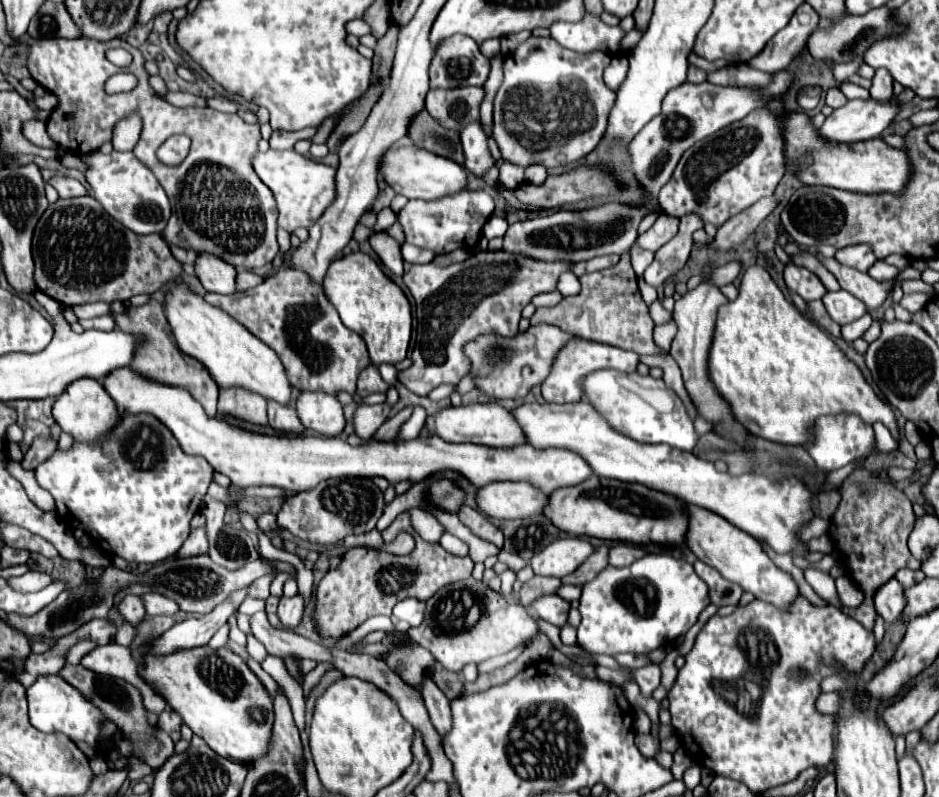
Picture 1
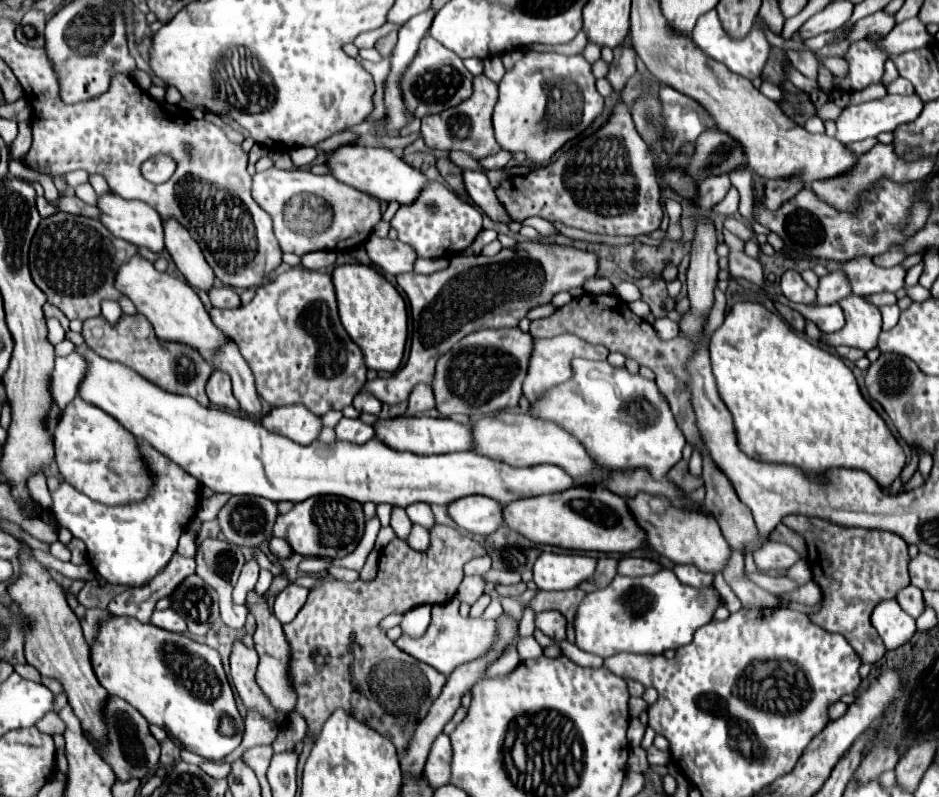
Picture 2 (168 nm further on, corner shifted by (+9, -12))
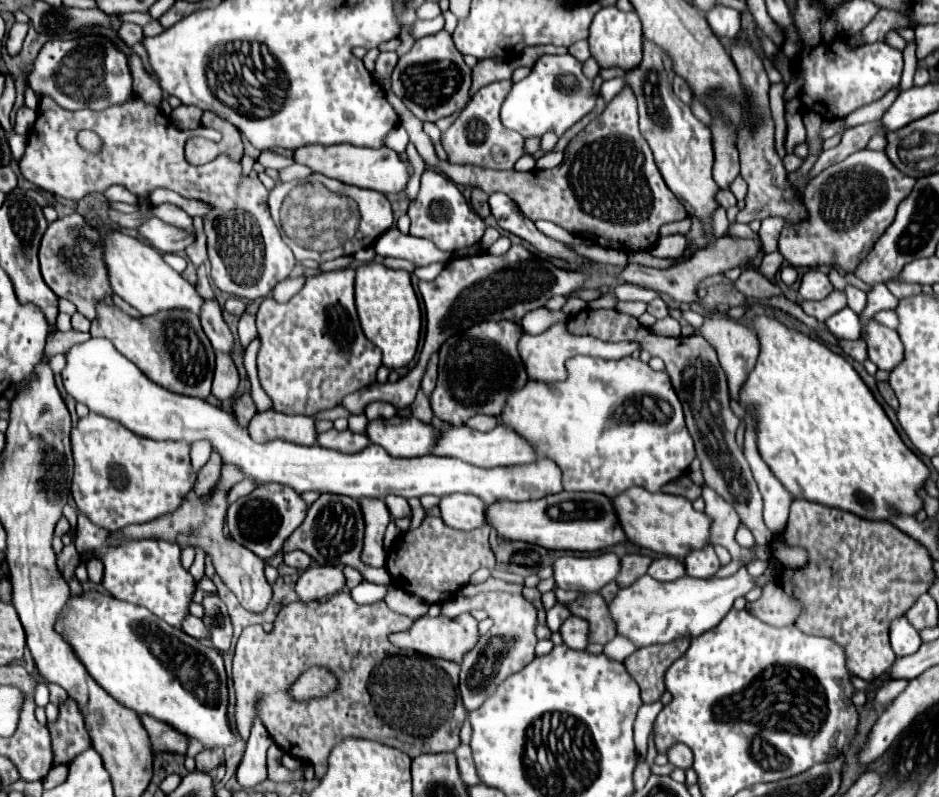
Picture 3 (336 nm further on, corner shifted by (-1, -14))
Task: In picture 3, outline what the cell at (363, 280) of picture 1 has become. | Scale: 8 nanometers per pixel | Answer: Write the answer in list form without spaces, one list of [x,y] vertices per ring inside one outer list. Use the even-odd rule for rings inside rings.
[[[378,262],[356,268],[356,310],[366,338],[382,350],[382,364],[390,370],[404,368],[414,358],[420,340],[420,306],[406,270],[390,270]]]

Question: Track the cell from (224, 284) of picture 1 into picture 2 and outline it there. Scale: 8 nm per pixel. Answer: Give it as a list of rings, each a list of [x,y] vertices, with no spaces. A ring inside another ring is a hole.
[[[168,218],[164,220],[164,238],[166,250],[170,252],[176,268],[184,274],[188,284],[208,292],[214,282],[214,272],[188,230],[182,230],[182,226],[174,218]]]

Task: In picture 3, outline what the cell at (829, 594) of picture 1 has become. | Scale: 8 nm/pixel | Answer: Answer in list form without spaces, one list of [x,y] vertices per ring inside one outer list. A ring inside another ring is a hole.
[[[740,568],[728,578],[712,580],[694,580],[690,576],[682,576],[674,582],[656,582],[650,576],[640,576],[632,586],[618,590],[618,594],[608,602],[608,612],[614,620],[616,634],[628,638],[636,648],[670,644],[684,638],[694,640],[716,628],[730,612],[732,602],[758,586],[758,578],[750,576],[746,568]]]

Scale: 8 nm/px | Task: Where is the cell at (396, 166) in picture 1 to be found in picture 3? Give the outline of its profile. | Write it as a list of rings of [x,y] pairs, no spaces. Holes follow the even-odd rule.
[[[310,144],[306,148],[294,150],[294,160],[300,164],[310,166],[314,172],[324,174],[328,178],[336,178],[344,184],[370,188],[382,194],[398,194],[406,188],[410,180],[410,172],[406,170],[406,164],[400,160],[400,156],[382,146],[382,148],[364,148],[364,146],[352,146],[352,144],[334,144],[334,146],[320,146]]]

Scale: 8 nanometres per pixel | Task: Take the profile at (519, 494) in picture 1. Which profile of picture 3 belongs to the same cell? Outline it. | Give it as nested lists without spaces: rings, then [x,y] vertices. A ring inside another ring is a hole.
[[[458,494],[458,496],[444,496],[440,500],[440,512],[444,524],[456,530],[474,530],[488,524],[486,520],[486,504],[478,496]]]

